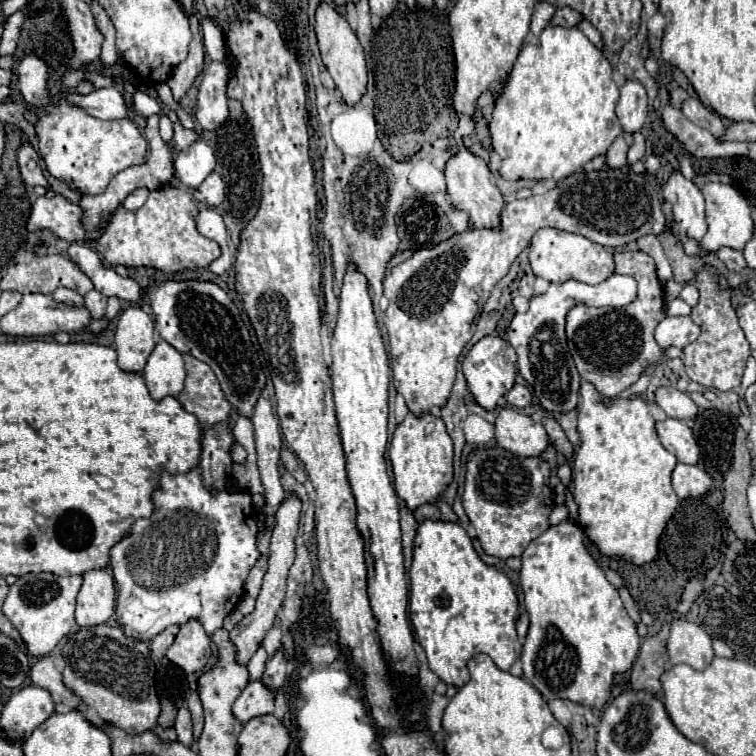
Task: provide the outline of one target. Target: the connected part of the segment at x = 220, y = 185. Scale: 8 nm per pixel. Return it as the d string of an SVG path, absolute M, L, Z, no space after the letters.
M211 173L195 191L193 197L209 207L217 207L225 199L225 183L217 173Z

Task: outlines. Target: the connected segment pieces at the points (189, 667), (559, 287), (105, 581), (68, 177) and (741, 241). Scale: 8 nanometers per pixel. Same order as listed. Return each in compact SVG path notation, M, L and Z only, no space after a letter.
M189 619L185 625L181 625L173 645L167 651L167 659L185 673L197 673L209 663L211 639L199 621Z
M611 275L609 279L587 285L575 279L565 283L551 283L549 289L541 295L533 295L529 309L525 313L515 313L509 329L507 341L515 347L519 355L519 373L533 387L535 395L541 401L541 407L551 413L565 413L577 407L577 393L581 377L575 369L571 353L567 349L565 337L565 317L575 305L593 305L593 307L625 307L637 297L637 281L629 275Z
M91 569L83 575L83 585L77 595L77 609L75 619L77 625L101 625L105 623L115 611L115 583L113 575L107 569Z
M23 57L17 67L17 79L25 103L33 105L33 111L39 115L39 121L35 123L39 135L39 153L53 177L59 177L81 189L83 195L99 195L119 171L145 163L147 141L131 119L101 121L89 117L83 109L65 105L63 99L55 105L51 103L47 93L49 67L41 57Z
M709 183L703 187L703 197L707 205L707 233L699 241L699 247L707 253L717 253L721 247L731 247L731 249L743 249L747 241L753 235L753 219L751 219L751 209L745 201L745 197L739 197L739 193L723 183Z

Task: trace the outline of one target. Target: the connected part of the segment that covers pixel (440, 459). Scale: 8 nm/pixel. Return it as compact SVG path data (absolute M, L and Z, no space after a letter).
M407 413L407 417L397 425L391 445L389 445L389 461L395 475L395 487L399 499L407 503L413 511L423 503L433 503L447 485L453 481L453 441L445 429L441 417L433 413L425 413L415 417L415 413Z

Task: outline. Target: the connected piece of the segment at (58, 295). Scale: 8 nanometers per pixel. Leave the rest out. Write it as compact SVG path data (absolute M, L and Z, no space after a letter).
M65 287L57 289L53 293L53 299L57 303L65 303L65 305L71 305L71 307L83 307L83 297L77 291L71 291L71 289L65 289Z

